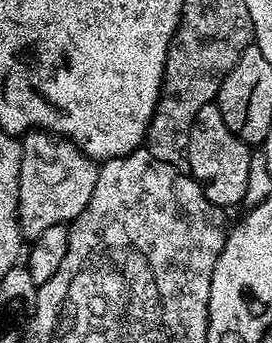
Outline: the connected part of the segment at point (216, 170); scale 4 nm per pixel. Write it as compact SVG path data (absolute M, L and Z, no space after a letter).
M209 102L203 106L201 113L197 113L193 121L185 167L194 179L202 183L205 197L209 197L213 205L232 209L231 207L239 207L245 197L251 152L252 148L242 143L229 129L229 125L225 125L218 106Z

